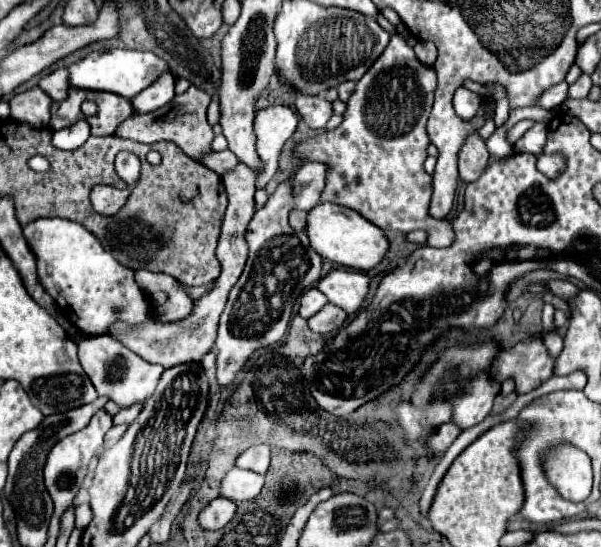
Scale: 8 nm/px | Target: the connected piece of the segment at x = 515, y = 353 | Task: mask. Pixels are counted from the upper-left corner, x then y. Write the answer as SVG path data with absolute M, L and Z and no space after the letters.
M534 339L522 341L516 347L502 351L492 363L492 377L496 381L514 377L518 393L528 393L552 377L552 367L554 359L548 355L544 343Z

